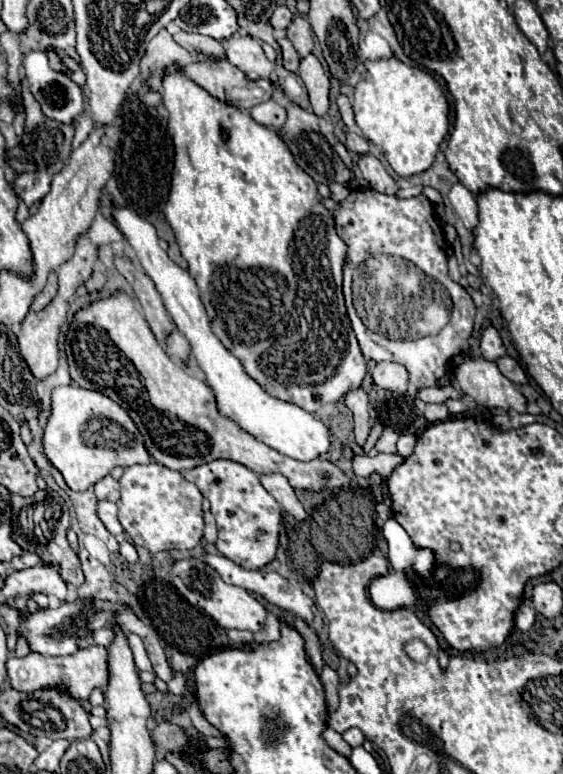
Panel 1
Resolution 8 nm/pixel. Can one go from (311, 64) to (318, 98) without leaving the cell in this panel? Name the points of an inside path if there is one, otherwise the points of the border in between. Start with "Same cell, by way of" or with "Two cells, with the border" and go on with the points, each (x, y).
Same cell, by way of (312, 81)

